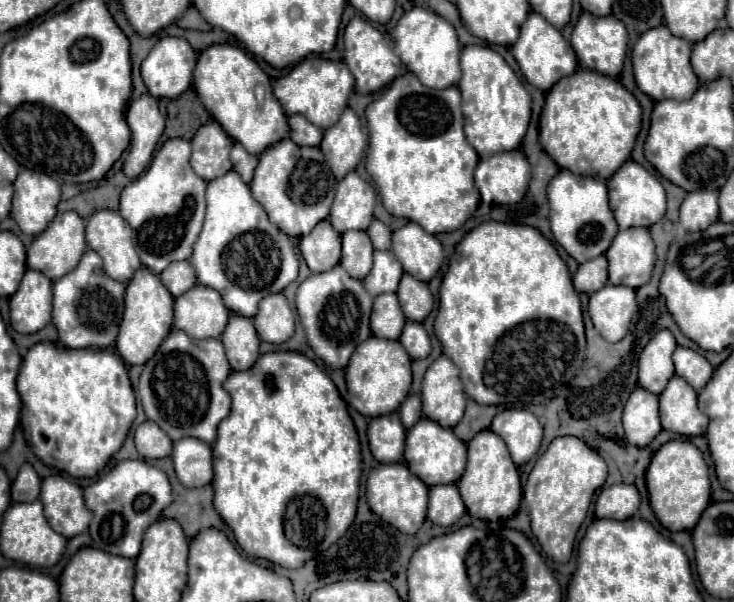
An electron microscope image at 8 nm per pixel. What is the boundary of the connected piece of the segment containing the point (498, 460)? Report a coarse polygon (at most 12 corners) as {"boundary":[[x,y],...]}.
{"boundary":[[482,430],[468,442],[456,486],[486,522],[514,516],[518,468],[502,438]]}

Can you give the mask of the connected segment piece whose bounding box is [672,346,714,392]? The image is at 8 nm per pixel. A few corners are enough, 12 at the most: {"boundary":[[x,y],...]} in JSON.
{"boundary":[[678,346],[676,374],[696,392],[712,378],[712,364],[698,352]]}

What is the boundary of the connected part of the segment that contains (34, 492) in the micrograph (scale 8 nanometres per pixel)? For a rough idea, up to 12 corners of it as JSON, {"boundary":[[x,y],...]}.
{"boundary":[[24,464],[12,484],[12,500],[38,500],[40,478]]}

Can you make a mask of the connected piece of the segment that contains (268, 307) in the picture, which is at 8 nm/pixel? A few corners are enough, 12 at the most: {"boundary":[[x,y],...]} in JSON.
{"boundary":[[284,294],[266,296],[252,318],[258,336],[284,344],[294,314]]}

